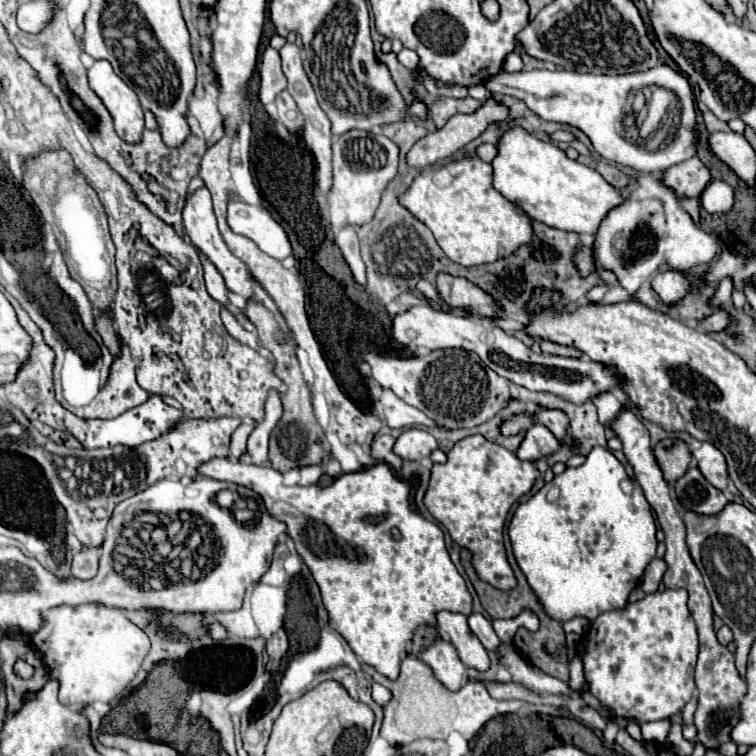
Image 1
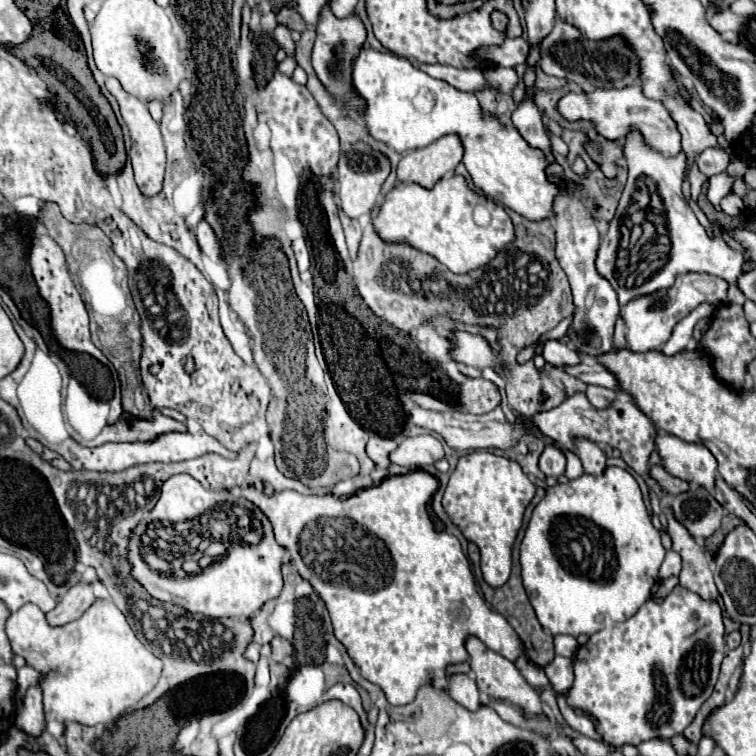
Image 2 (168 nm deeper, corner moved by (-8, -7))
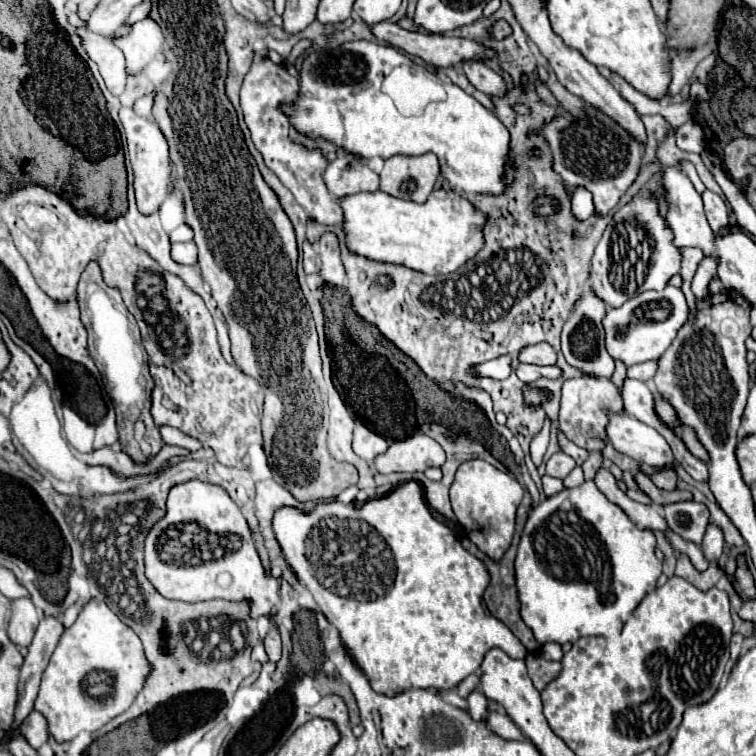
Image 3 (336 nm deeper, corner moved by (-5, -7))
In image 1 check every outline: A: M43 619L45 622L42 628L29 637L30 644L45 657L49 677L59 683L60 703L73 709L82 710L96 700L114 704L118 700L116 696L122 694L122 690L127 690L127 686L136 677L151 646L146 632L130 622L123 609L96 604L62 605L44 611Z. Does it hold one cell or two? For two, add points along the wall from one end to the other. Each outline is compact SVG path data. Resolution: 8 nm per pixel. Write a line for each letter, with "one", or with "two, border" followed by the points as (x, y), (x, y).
A: one

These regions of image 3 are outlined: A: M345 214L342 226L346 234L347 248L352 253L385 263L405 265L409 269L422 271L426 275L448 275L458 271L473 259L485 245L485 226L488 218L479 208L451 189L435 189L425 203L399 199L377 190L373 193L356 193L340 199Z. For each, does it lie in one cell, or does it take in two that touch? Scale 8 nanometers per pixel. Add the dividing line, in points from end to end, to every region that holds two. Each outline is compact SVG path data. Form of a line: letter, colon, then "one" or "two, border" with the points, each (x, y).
A: one

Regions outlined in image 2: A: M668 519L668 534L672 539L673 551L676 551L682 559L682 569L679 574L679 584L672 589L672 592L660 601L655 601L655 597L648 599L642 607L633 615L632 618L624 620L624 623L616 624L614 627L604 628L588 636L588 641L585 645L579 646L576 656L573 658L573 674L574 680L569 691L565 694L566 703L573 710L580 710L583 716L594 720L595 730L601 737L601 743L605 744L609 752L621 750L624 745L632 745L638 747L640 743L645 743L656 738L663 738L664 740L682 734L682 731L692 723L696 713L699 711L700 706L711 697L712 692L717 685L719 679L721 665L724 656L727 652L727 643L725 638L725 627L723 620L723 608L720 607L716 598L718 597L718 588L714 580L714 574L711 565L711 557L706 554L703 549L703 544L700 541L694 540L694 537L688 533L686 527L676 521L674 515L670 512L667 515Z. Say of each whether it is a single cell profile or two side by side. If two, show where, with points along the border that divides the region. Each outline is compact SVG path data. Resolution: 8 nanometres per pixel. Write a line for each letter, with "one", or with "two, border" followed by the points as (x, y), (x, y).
A: two, border (679, 584), (689, 590), (693, 590), (702, 598), (715, 600)

